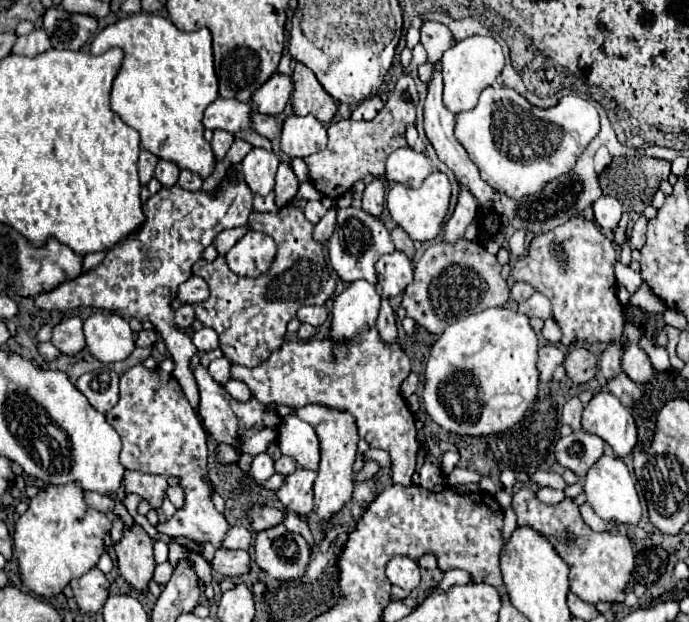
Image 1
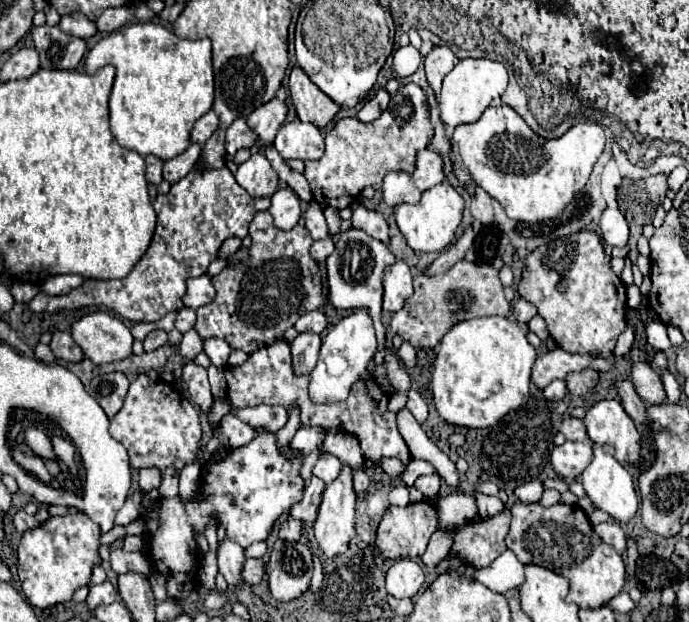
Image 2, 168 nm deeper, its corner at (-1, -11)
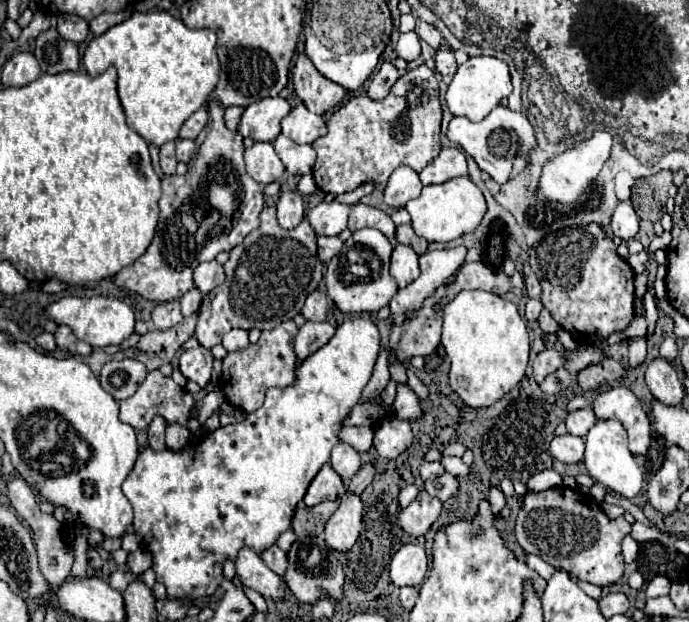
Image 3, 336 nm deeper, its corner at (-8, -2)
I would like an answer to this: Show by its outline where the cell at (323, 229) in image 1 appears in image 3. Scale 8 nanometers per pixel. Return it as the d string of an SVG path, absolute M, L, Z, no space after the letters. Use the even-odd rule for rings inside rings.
M320 236L318 238L318 256L322 262L328 262L330 258L334 258L340 248L342 248L342 240L338 236Z

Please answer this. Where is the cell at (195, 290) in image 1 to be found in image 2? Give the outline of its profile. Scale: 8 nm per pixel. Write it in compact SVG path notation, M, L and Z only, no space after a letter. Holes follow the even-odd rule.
M209 275L201 277L189 277L187 279L187 291L183 295L183 303L191 309L199 309L201 305L211 303L215 297L215 287L211 283Z

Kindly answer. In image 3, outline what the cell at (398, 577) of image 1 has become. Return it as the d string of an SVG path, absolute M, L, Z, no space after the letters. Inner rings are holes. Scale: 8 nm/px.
M420 544L402 546L390 562L390 580L394 586L418 586L428 570L428 556Z

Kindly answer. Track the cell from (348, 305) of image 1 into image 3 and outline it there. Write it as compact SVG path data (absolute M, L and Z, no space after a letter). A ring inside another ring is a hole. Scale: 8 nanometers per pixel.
M352 316L352 318L344 320L336 328L336 334L328 340L328 344L324 348L320 348L318 352L314 352L312 356L308 356L296 368L296 382L292 386L288 386L284 390L282 388L268 390L262 408L258 408L256 412L246 414L246 418L242 422L228 424L228 426L220 426L216 432L204 436L202 442L198 440L196 444L186 446L186 450L180 452L180 454L174 454L172 450L152 452L150 448L146 448L144 452L140 452L140 456L138 456L138 460L134 464L134 470L128 474L128 478L124 482L124 496L130 500L130 504L134 508L134 530L136 530L136 534L142 536L142 546L152 552L152 556L154 556L154 566L152 568L156 572L156 580L166 586L168 598L200 598L200 596L212 596L216 592L216 588L220 586L220 582L222 582L222 564L224 564L226 558L234 560L236 554L238 554L238 550L242 546L250 546L252 550L256 550L260 554L268 546L272 546L276 542L276 538L284 530L290 528L294 510L296 510L298 502L304 498L304 494L306 494L312 478L318 474L318 470L326 462L330 462L330 452L338 444L336 434L340 430L340 420L344 416L348 416L348 412L350 412L352 406L358 404L360 392L368 384L368 380L372 376L372 370L374 370L376 358L378 358L378 352L380 352L380 332L378 332L376 324L370 318L366 318L366 316Z

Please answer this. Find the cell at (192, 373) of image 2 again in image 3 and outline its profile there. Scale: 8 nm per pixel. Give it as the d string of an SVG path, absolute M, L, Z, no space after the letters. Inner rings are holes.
M198 346L192 350L186 350L180 356L180 372L188 378L194 380L200 388L204 388L210 382L210 374L212 374L212 354L210 350Z

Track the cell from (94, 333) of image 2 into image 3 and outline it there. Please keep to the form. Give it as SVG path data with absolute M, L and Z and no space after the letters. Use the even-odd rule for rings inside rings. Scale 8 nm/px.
M68 296L62 298L46 308L46 316L54 320L56 324L66 324L72 328L72 332L88 342L92 348L104 348L104 346L120 346L124 340L128 340L134 334L134 312L128 304L124 304L118 298L110 296L92 296L92 298L76 298Z

